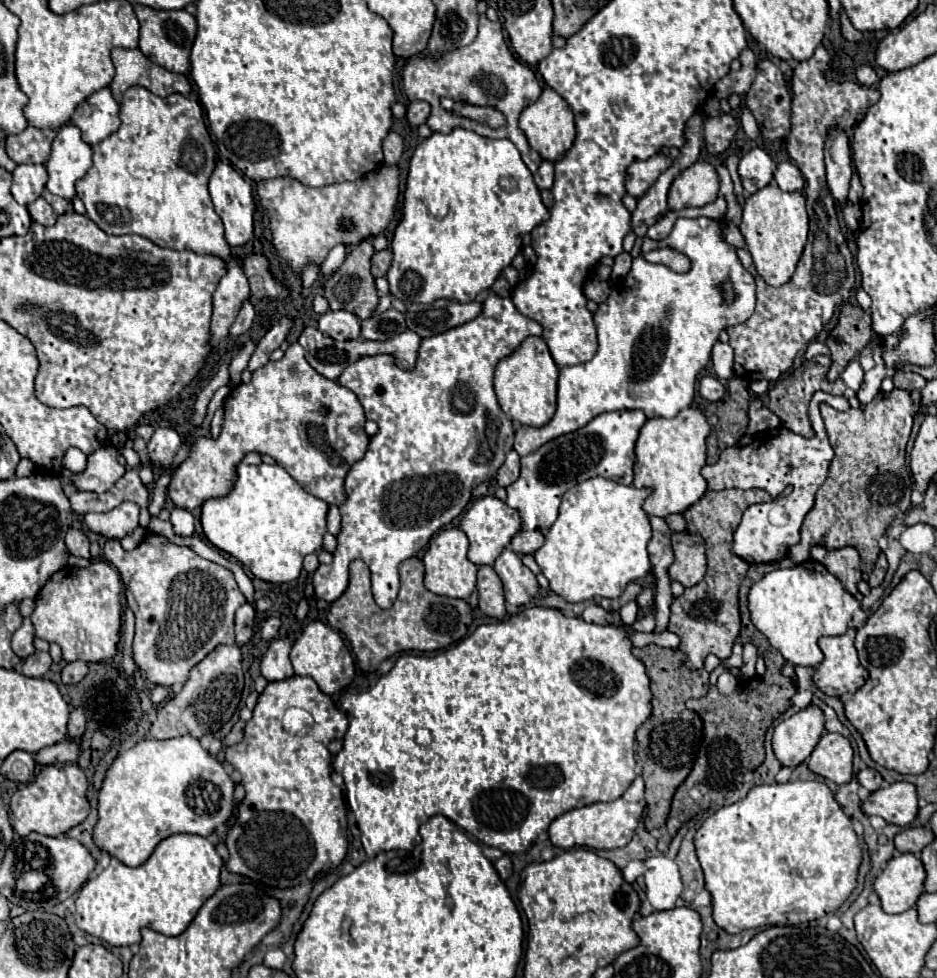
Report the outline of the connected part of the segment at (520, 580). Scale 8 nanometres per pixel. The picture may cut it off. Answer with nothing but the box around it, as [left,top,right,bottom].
[494,547,540,607]

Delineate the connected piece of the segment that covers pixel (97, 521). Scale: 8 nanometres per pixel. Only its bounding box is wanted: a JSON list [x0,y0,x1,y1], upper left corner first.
[84,501,138,539]

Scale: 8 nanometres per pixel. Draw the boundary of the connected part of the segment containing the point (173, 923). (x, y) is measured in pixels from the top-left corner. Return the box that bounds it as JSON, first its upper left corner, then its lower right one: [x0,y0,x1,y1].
[74,833,222,947]

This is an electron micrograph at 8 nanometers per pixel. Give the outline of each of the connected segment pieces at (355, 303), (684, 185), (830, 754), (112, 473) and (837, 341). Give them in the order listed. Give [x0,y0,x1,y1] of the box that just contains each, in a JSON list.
[[324,241,378,319],[668,161,720,211],[808,733,854,785],[60,447,124,493],[826,303,872,381]]

